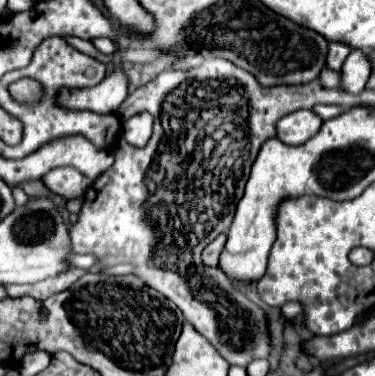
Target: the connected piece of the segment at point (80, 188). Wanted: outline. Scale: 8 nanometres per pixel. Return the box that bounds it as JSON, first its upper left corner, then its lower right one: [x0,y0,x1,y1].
[42,168,92,200]

